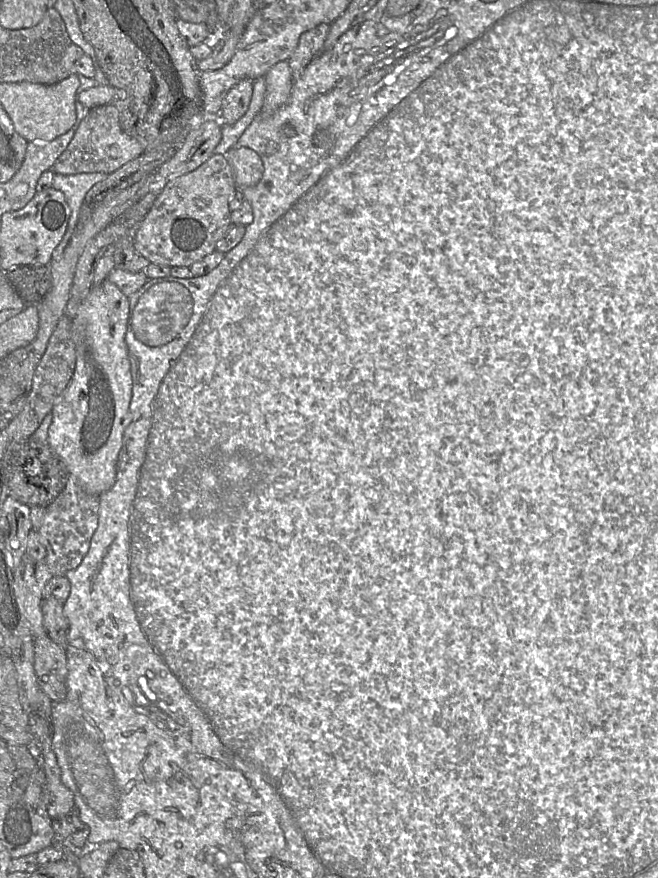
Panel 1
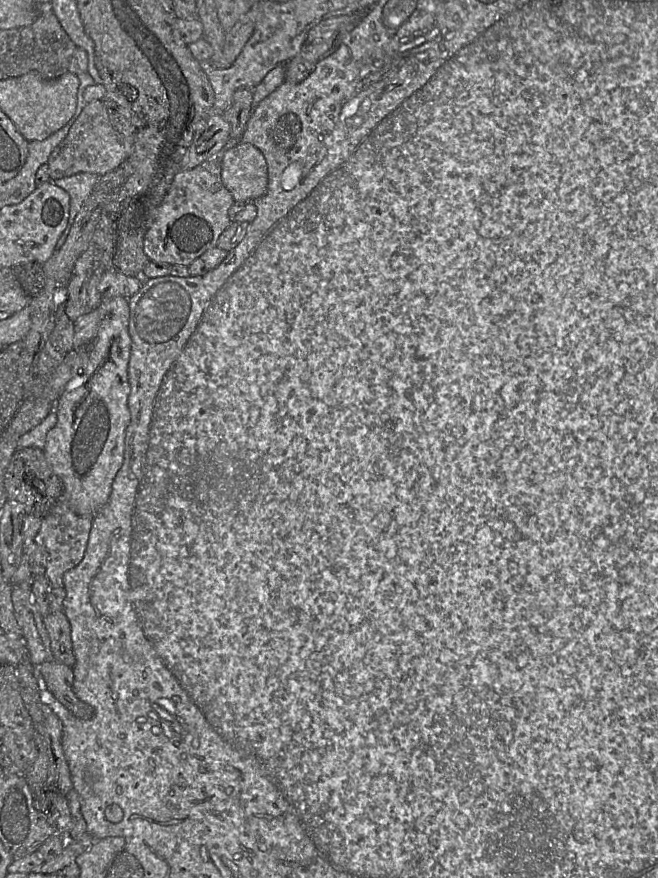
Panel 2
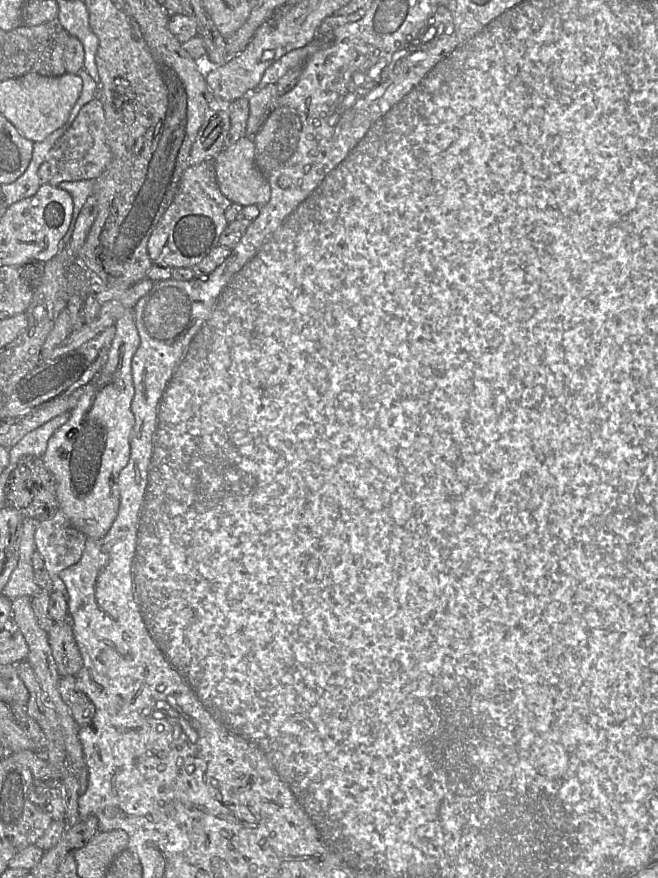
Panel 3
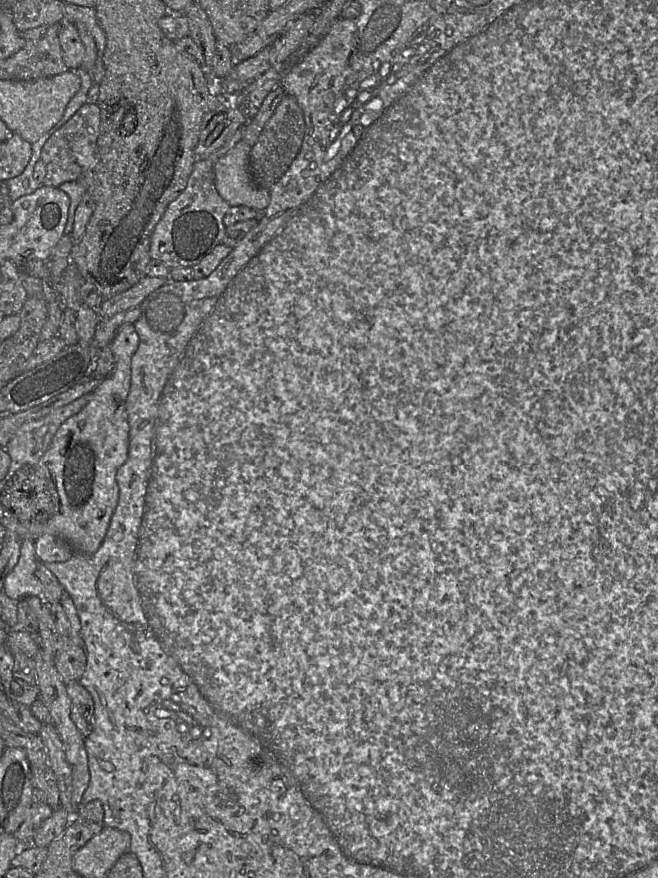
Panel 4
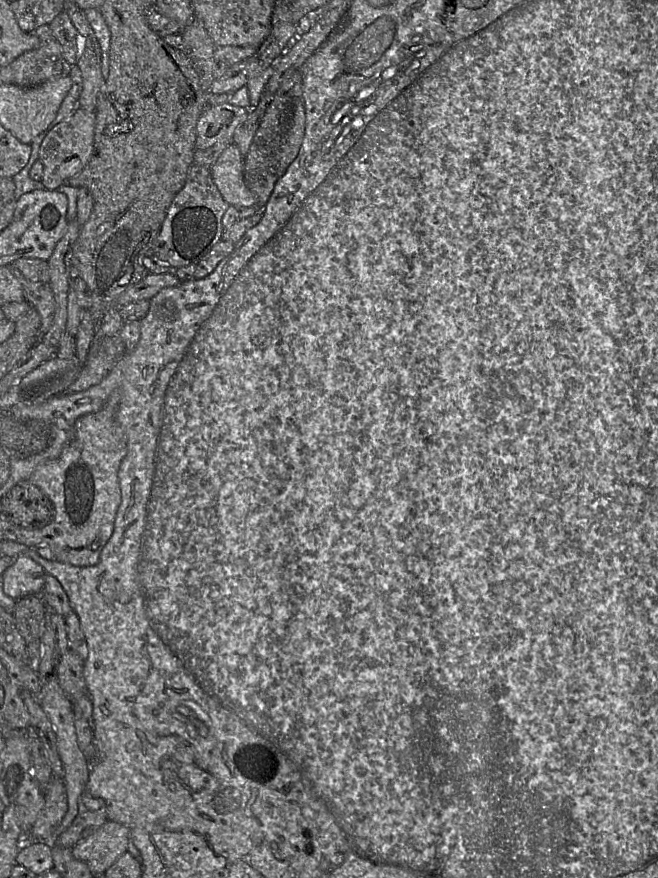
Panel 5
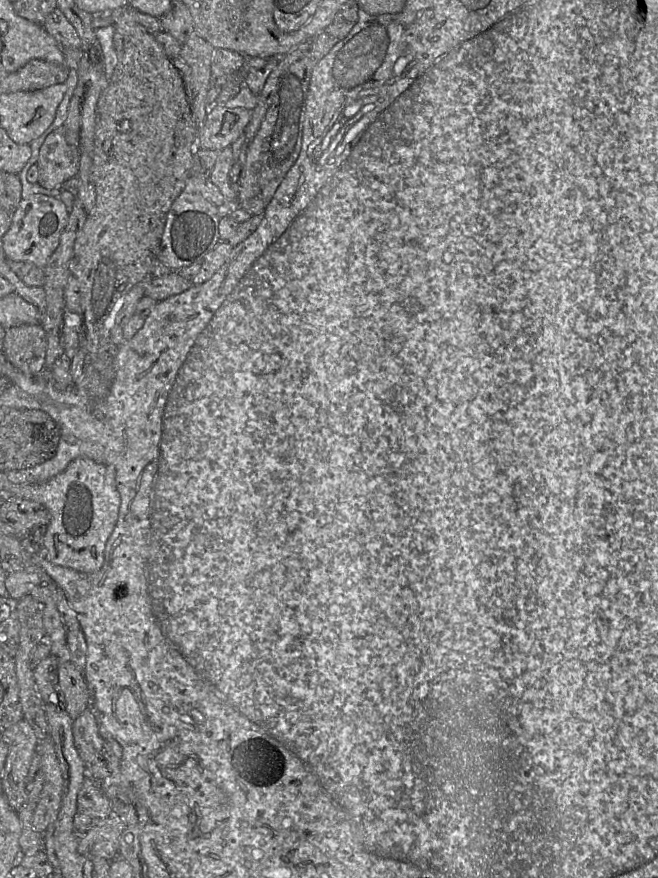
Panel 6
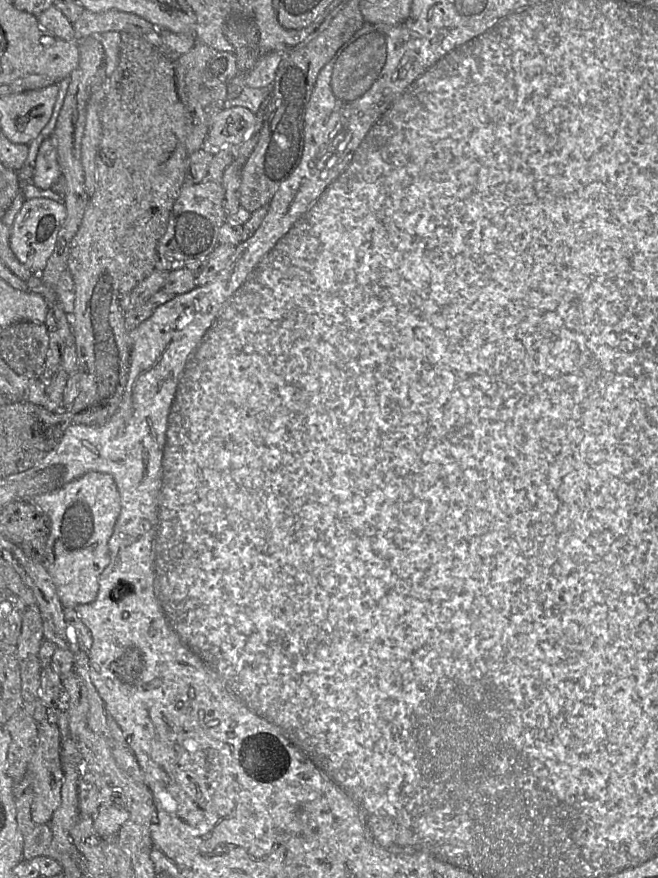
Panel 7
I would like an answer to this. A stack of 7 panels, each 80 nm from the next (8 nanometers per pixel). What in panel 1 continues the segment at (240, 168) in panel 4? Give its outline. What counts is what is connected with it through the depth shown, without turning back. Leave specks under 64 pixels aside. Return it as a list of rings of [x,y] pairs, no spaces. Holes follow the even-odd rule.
[[[247,147],[231,148],[224,156],[231,167],[237,192],[239,188],[255,186],[261,180],[264,165],[254,150]]]

